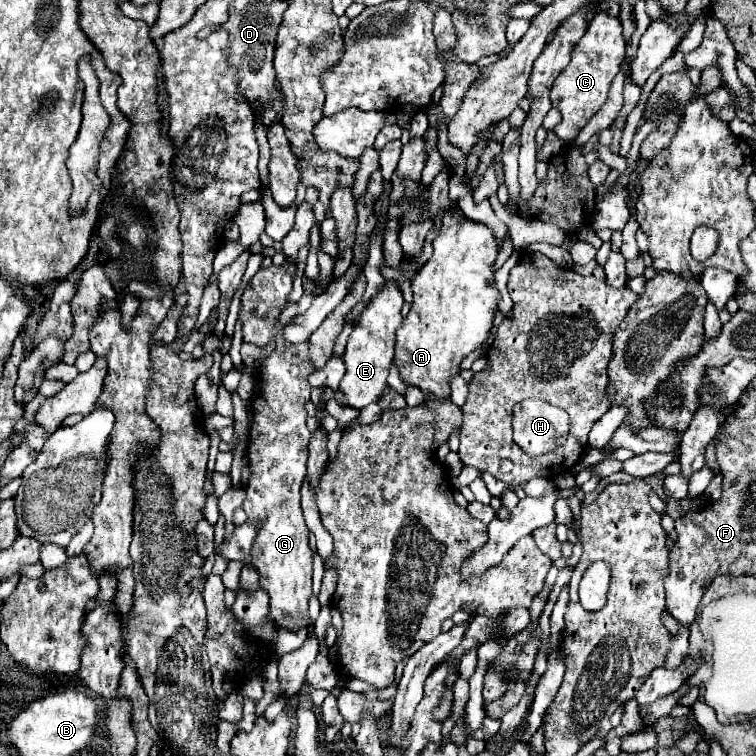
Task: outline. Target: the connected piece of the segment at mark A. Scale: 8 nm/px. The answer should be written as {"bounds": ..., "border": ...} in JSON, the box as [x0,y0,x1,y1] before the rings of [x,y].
{"bounds":[395,210,499,398],"border":[[[455,210],[443,216],[433,256],[419,268],[411,282],[413,304],[397,332],[395,366],[407,386],[417,386],[425,398],[451,396],[449,382],[459,374],[461,360],[481,346],[493,326],[499,292],[493,280],[493,262],[499,254],[493,232],[485,224],[457,218]]]}

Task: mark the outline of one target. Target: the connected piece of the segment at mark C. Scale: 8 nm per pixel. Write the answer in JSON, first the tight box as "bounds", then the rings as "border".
{"bounds":[551,12,625,142],"border":[[[597,12],[585,36],[573,46],[569,66],[555,78],[551,88],[553,108],[559,108],[559,112],[563,114],[561,126],[555,128],[555,134],[563,142],[575,140],[579,130],[605,104],[611,80],[619,72],[623,58],[625,58],[625,38],[621,34],[621,22],[605,12]]]}

